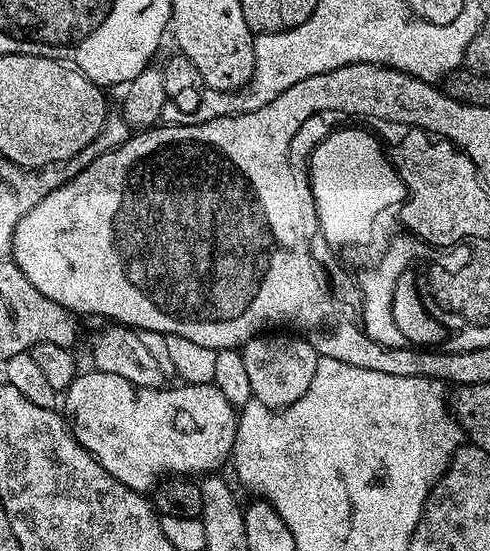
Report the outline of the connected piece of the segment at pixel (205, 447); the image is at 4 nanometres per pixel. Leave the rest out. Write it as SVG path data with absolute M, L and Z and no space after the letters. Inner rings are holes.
M96 370L82 371L74 376L68 388L63 393L63 404L65 400L65 408L63 407L63 415L69 426L69 433L79 442L79 446L83 446L83 450L90 452L95 458L95 462L99 462L99 466L103 466L103 470L107 470L107 474L111 474L111 478L115 478L119 482L123 482L123 486L127 486L131 490L145 494L157 487L162 478L168 477L170 474L174 476L192 477L192 472L201 472L200 474L213 474L221 467L226 467L227 461L233 455L233 444L237 441L237 430L239 427L239 412L235 405L227 398L223 398L221 391L214 386L212 382L208 384L186 384L182 383L181 388L169 388L170 386L162 386L160 388L137 388L131 382L127 382L127 378L119 378L119 374L107 374Z

